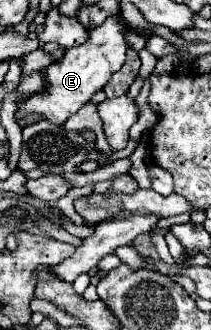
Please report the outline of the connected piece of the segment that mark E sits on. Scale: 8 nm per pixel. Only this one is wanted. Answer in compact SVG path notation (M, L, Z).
M107 16L107 20L101 26L95 26L89 30L89 42L69 48L63 56L63 60L51 64L43 70L47 78L47 88L43 94L31 96L19 104L17 116L25 116L29 112L41 114L51 124L65 124L69 116L73 116L81 106L89 102L89 98L99 92L109 78L125 64L125 52L129 48L129 42L125 40L125 30L129 28L127 20L123 16Z

